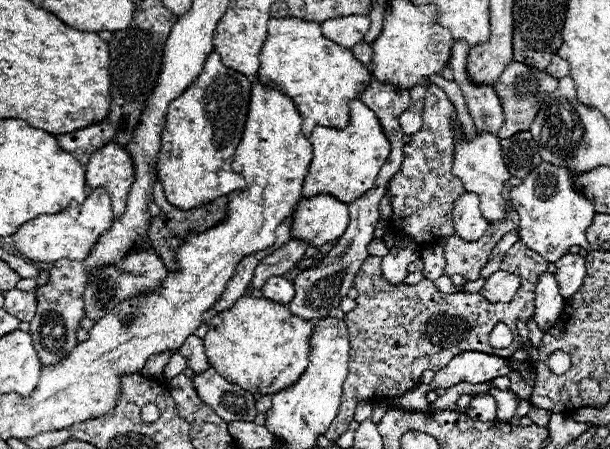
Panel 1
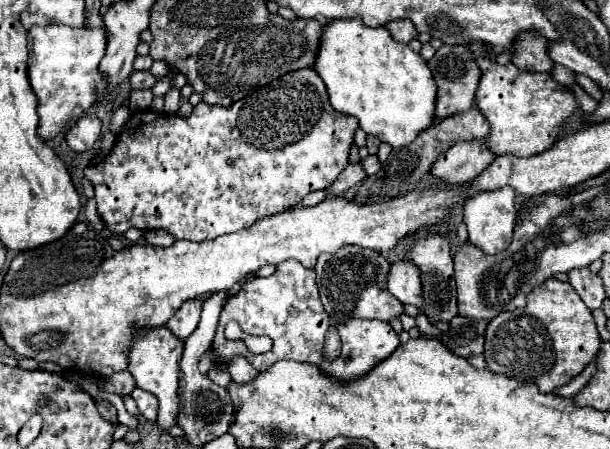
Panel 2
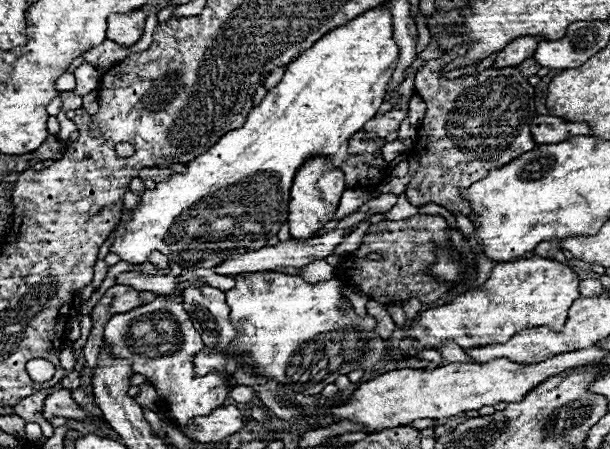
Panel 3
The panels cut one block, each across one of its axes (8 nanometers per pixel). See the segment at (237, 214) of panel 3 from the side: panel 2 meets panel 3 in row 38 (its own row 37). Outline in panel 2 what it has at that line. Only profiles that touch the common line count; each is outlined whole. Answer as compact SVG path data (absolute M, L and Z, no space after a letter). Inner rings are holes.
M360 18L330 20L328 24L324 24L324 30L320 34L320 50L314 60L314 70L326 84L332 108L340 114L354 116L366 134L378 136L392 148L400 148L404 146L404 142L412 142L412 138L426 130L434 120L436 86L426 62L420 54L412 52L408 44L396 42L384 26L368 28Z

